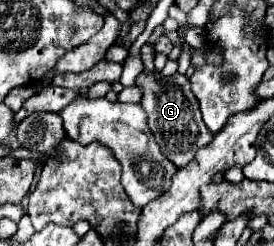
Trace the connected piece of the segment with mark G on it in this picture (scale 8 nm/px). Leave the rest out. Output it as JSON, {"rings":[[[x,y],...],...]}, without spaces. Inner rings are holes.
{"rings":[[[153,68],[151,72],[141,70],[141,74],[135,78],[135,86],[143,92],[141,106],[147,112],[147,124],[151,126],[155,142],[177,168],[187,166],[187,162],[191,162],[195,156],[195,150],[199,150],[199,146],[207,146],[207,142],[213,138],[201,118],[199,102],[191,92],[189,78],[179,72],[163,78],[161,70]]]}

